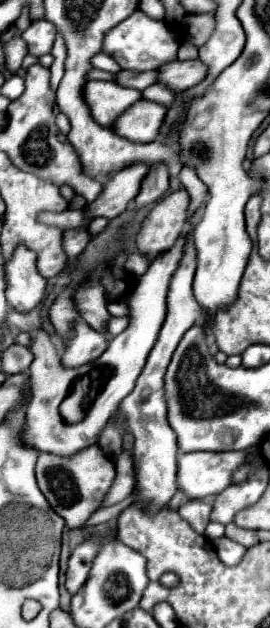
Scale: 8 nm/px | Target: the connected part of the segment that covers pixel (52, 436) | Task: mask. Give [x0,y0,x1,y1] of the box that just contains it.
[22,235,186,455]

